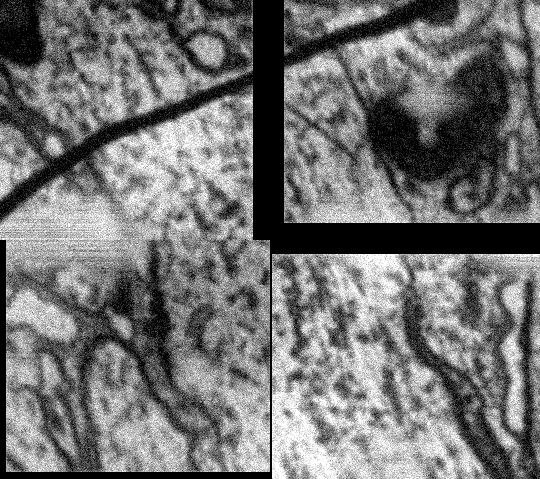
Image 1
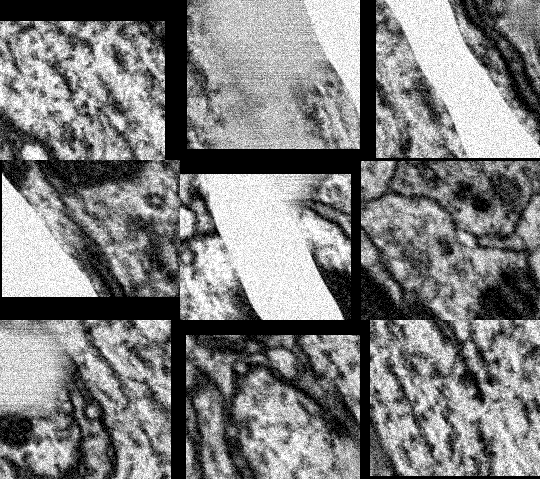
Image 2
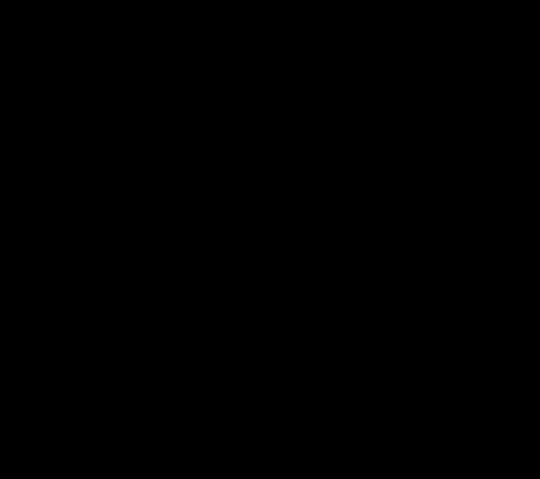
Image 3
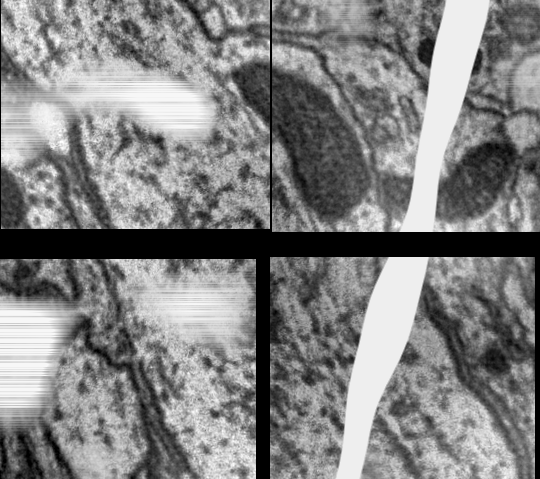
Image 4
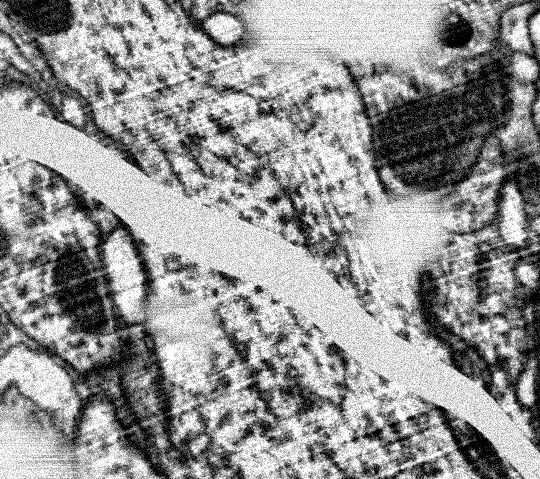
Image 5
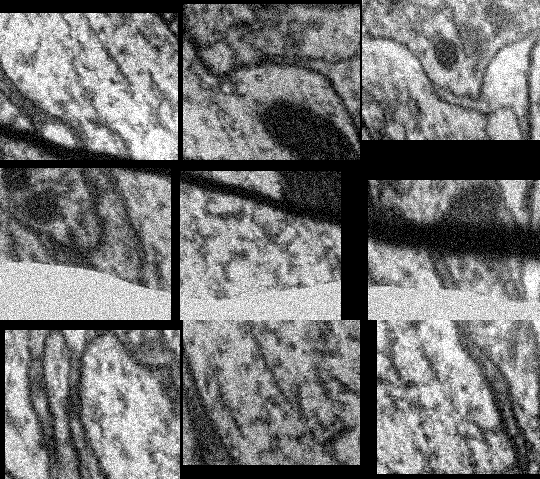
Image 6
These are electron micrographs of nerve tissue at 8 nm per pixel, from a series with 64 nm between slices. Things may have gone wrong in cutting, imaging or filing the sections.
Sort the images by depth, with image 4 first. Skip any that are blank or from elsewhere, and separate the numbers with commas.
4, 6, 2, 1, 5

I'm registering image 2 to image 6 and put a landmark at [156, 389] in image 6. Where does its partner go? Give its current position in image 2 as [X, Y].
[315, 400]

